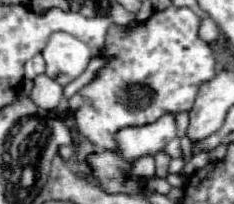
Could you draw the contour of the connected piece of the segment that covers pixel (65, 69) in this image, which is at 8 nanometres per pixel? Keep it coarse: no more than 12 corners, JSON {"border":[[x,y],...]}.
{"border":[[71,33],[49,37],[45,73],[67,85],[85,71],[93,49]]}

